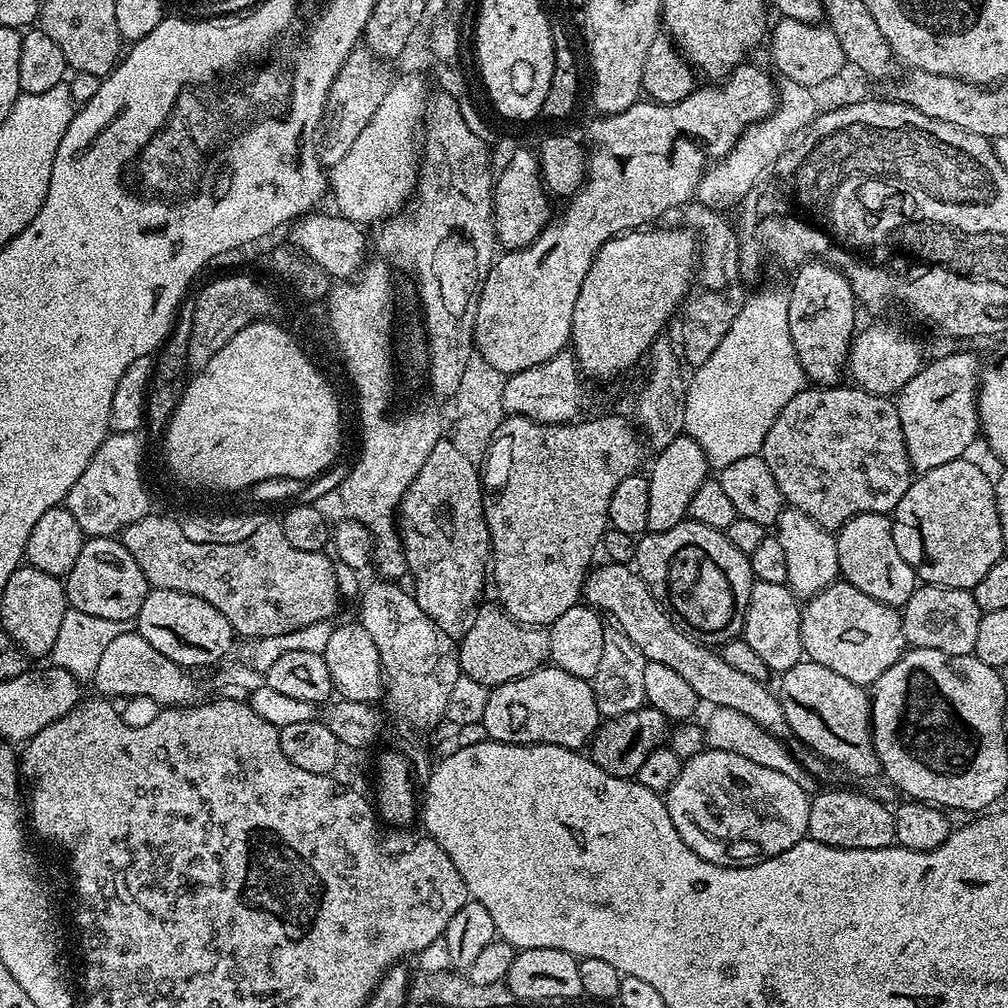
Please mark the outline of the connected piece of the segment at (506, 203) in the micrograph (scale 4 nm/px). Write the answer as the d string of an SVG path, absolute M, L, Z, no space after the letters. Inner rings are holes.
M524 146L518 148L508 166L499 169L494 180L492 215L495 223L495 239L501 245L504 243L505 249L515 250L532 244L553 219L552 204L548 201L550 192L545 184L537 153L527 152Z

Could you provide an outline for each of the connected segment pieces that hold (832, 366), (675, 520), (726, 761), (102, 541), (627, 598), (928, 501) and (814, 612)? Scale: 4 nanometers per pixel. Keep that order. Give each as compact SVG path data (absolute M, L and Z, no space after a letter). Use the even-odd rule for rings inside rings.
M815 258L795 269L796 277L788 293L790 338L798 354L805 377L816 386L836 386L846 376L848 353L858 331L856 308L858 301L847 276L830 264Z
M687 434L676 437L671 444L658 452L652 464L652 472L647 473L650 486L650 511L648 514L648 532L670 530L688 516L688 507L705 480L709 479L710 463L707 455Z
M706 748L681 763L678 778L665 793L665 804L679 836L711 864L732 866L777 856L805 839L811 799L792 778L724 749Z
M111 536L85 539L82 554L64 580L64 593L73 609L92 618L135 621L150 591L148 579L124 544Z
M604 562L601 568L593 567L584 579L582 596L592 608L604 614L609 612L616 619L613 620L615 627L621 628L630 642L642 650L645 661L662 662L662 666L670 666L670 670L677 672L705 705L712 708L730 707L754 719L777 737L789 735L790 729L779 695L773 689L771 692L765 681L749 678L734 670L734 666L730 666L730 662L726 662L719 651L709 645L696 643L682 630L678 630L678 626L674 626L672 619L652 596L651 590L644 585L644 580L629 565Z
M968 458L919 473L902 494L894 520L897 525L916 523L920 531L924 564L917 563L915 569L925 584L971 590L1006 552L993 481Z
M847 582L831 584L817 596L811 597L803 605L800 621L804 656L818 662L818 666L826 666L826 670L834 670L834 674L842 674L842 678L850 678L850 682L861 686L875 684L876 680L882 678L882 674L886 674L886 670L890 670L890 666L894 666L894 662L898 662L906 651L900 612L888 604L862 594L862 590Z

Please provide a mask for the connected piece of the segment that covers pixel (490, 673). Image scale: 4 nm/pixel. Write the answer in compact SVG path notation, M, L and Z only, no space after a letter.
M495 603L486 604L477 607L468 631L459 637L461 673L491 690L545 667L551 654L549 633L540 626L519 624Z

